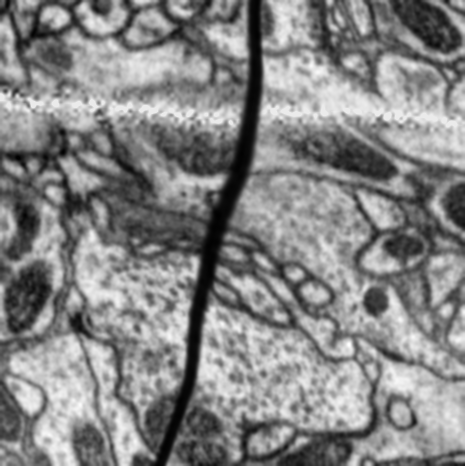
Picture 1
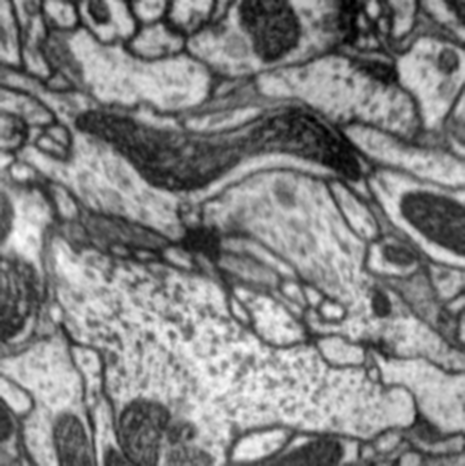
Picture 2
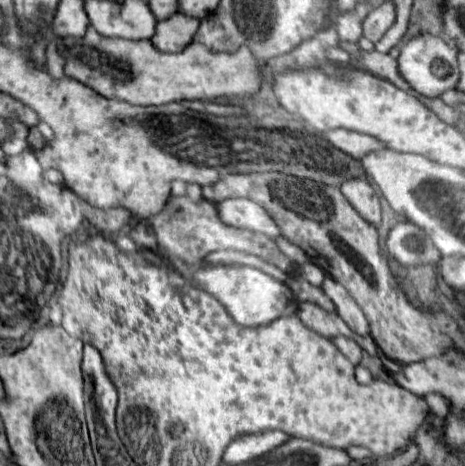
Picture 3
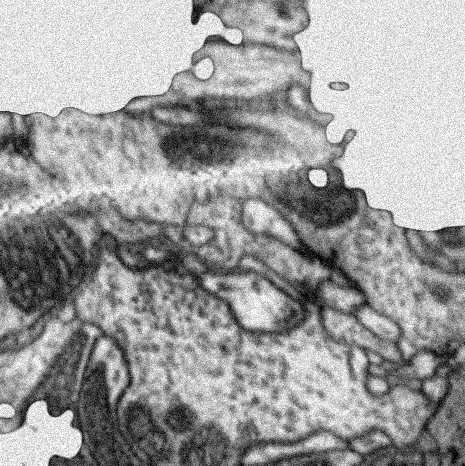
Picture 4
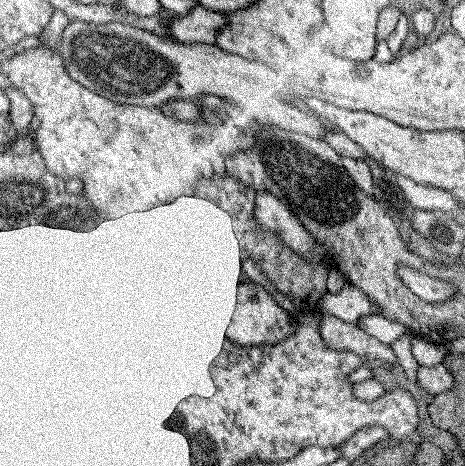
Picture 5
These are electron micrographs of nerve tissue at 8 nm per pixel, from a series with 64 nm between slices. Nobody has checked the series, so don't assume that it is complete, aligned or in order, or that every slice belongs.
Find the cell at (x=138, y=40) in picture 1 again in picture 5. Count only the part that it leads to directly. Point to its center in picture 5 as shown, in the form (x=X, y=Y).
(x=200, y=29)

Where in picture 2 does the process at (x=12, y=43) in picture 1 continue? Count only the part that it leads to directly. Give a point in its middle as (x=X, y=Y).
(x=6, y=29)

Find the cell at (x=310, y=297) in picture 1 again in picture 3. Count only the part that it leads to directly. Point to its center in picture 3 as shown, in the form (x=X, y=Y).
(x=353, y=315)

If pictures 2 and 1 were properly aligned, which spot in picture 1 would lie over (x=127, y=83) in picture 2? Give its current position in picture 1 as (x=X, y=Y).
(x=136, y=71)

